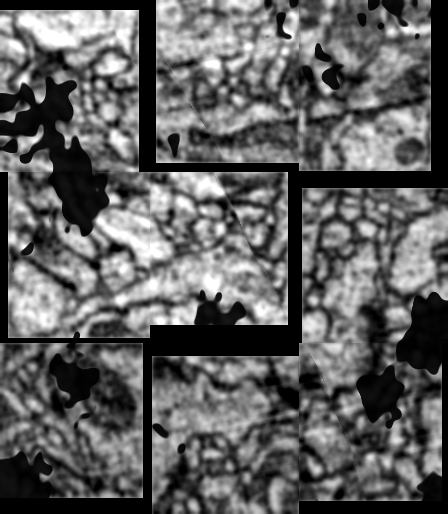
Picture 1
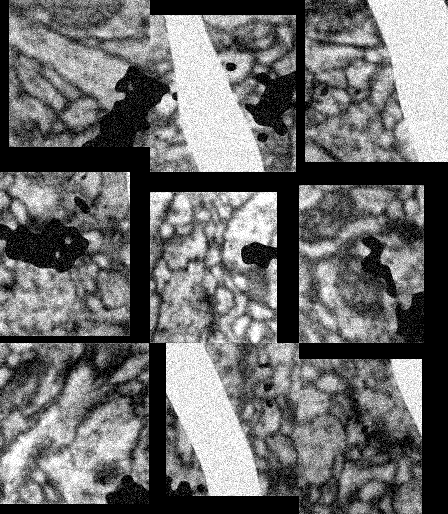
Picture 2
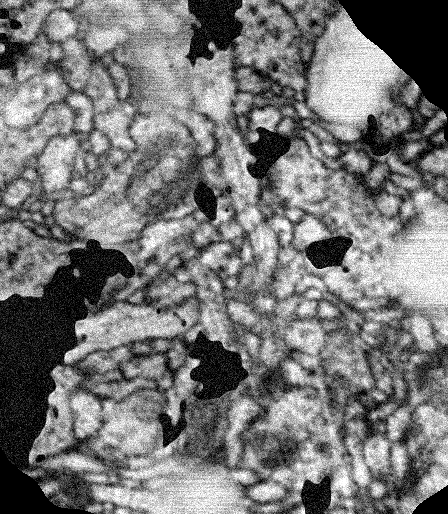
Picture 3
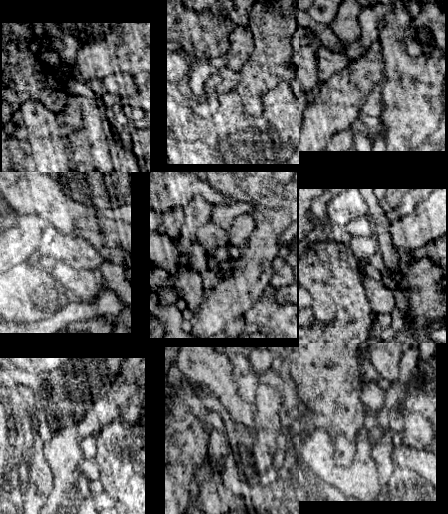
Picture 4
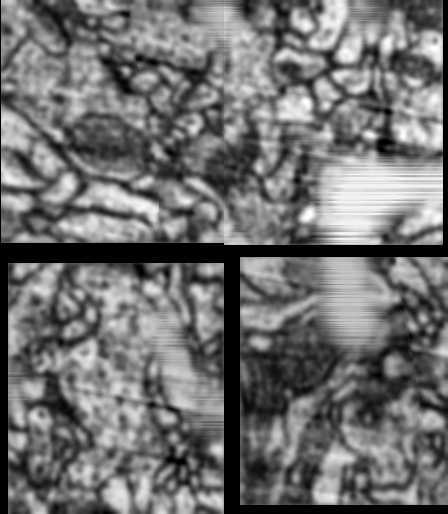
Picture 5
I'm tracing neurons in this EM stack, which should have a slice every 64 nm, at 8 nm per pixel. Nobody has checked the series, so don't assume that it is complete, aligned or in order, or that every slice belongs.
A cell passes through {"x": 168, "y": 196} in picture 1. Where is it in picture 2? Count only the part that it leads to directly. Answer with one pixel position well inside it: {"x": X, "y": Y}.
{"x": 142, "y": 50}

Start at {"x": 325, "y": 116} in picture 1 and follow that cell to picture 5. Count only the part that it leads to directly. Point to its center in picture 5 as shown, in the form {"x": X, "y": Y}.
{"x": 325, "y": 95}

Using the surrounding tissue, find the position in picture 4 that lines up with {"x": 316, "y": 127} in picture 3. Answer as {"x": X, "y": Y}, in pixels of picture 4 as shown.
{"x": 378, "y": 247}

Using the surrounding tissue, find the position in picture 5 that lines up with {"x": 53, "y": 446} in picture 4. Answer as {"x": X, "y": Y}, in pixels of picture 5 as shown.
{"x": 295, "y": 400}

